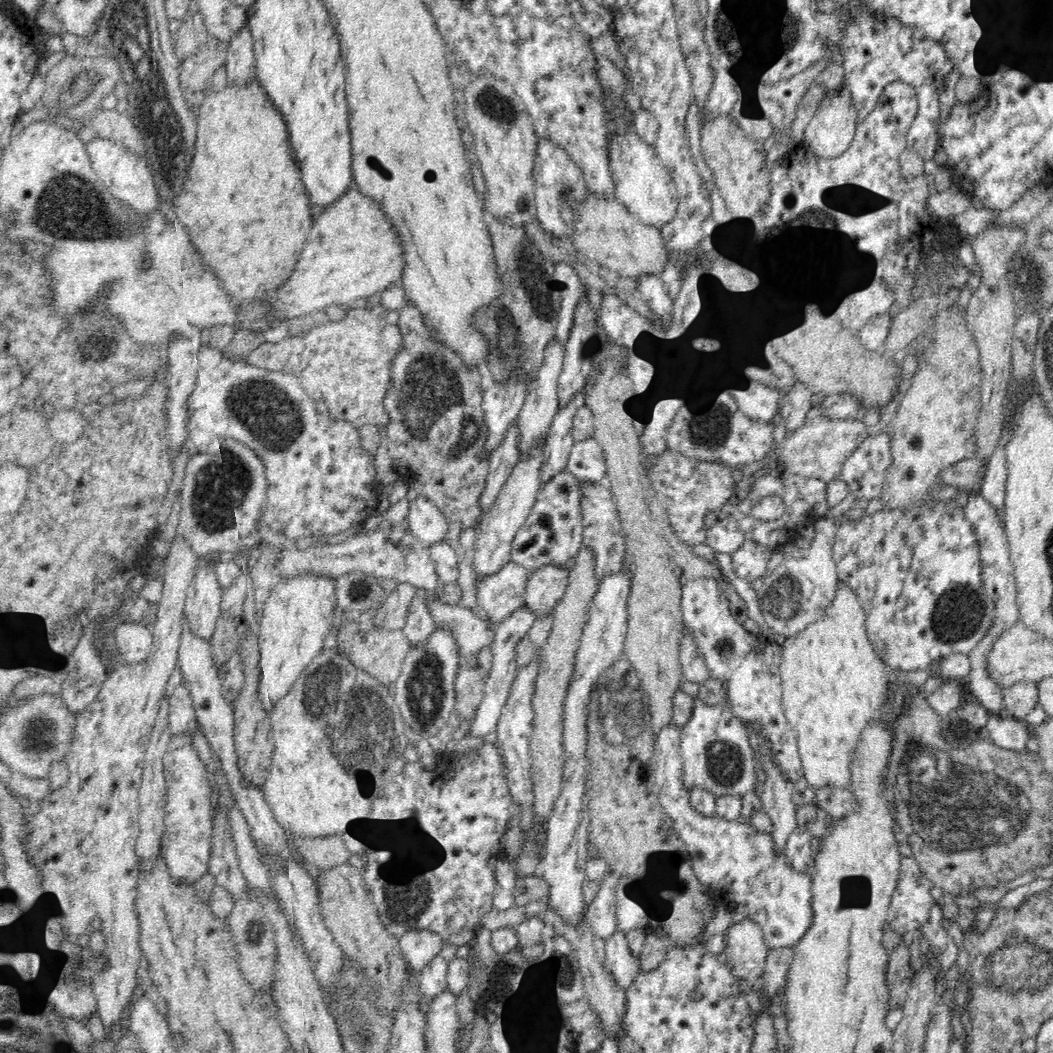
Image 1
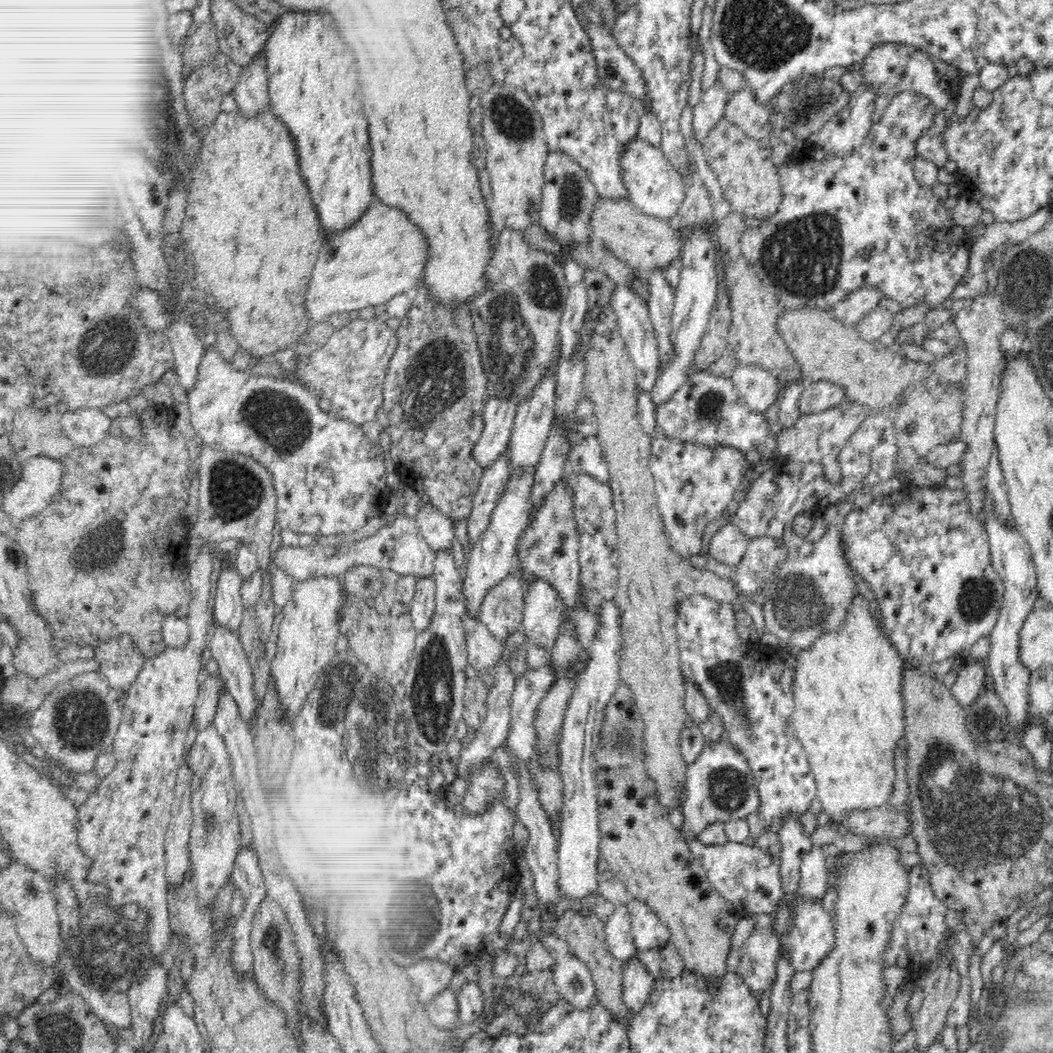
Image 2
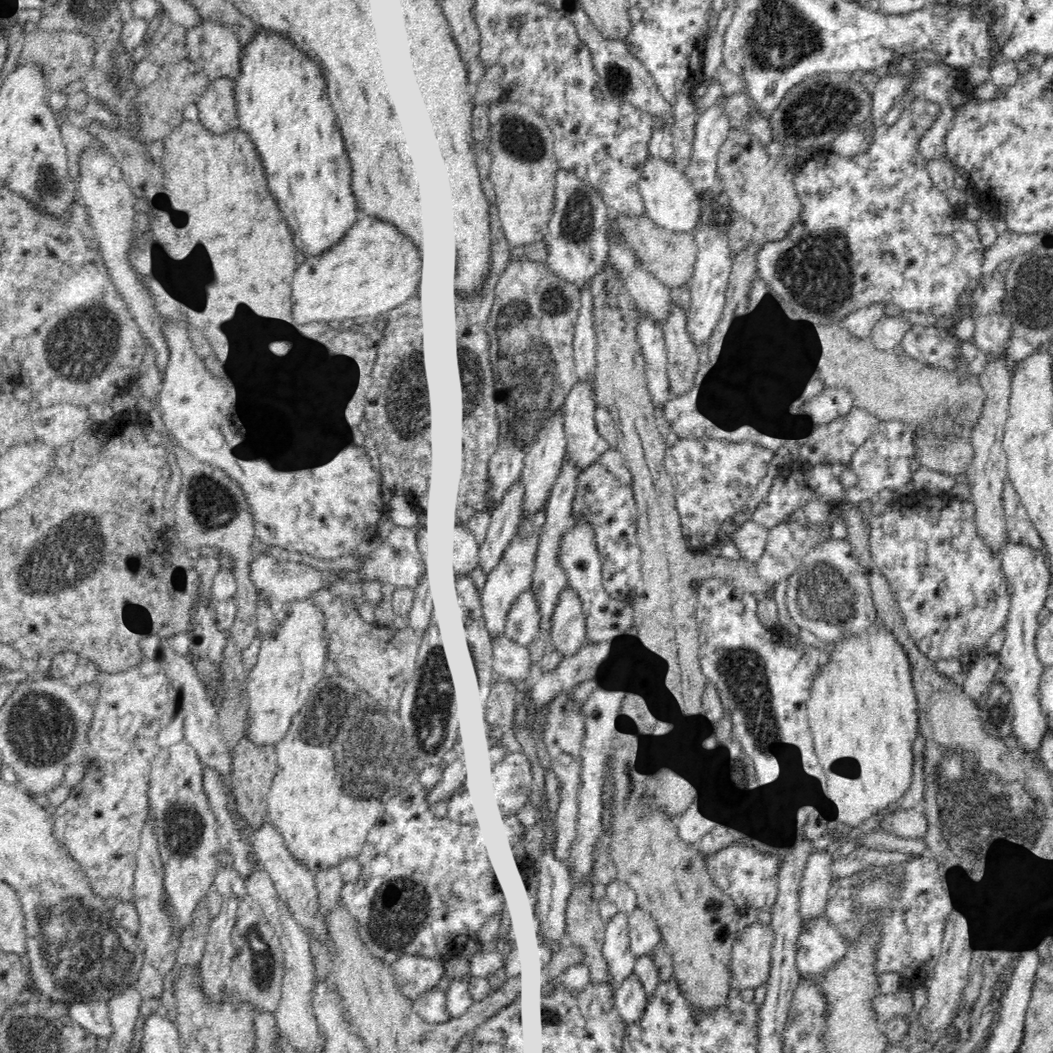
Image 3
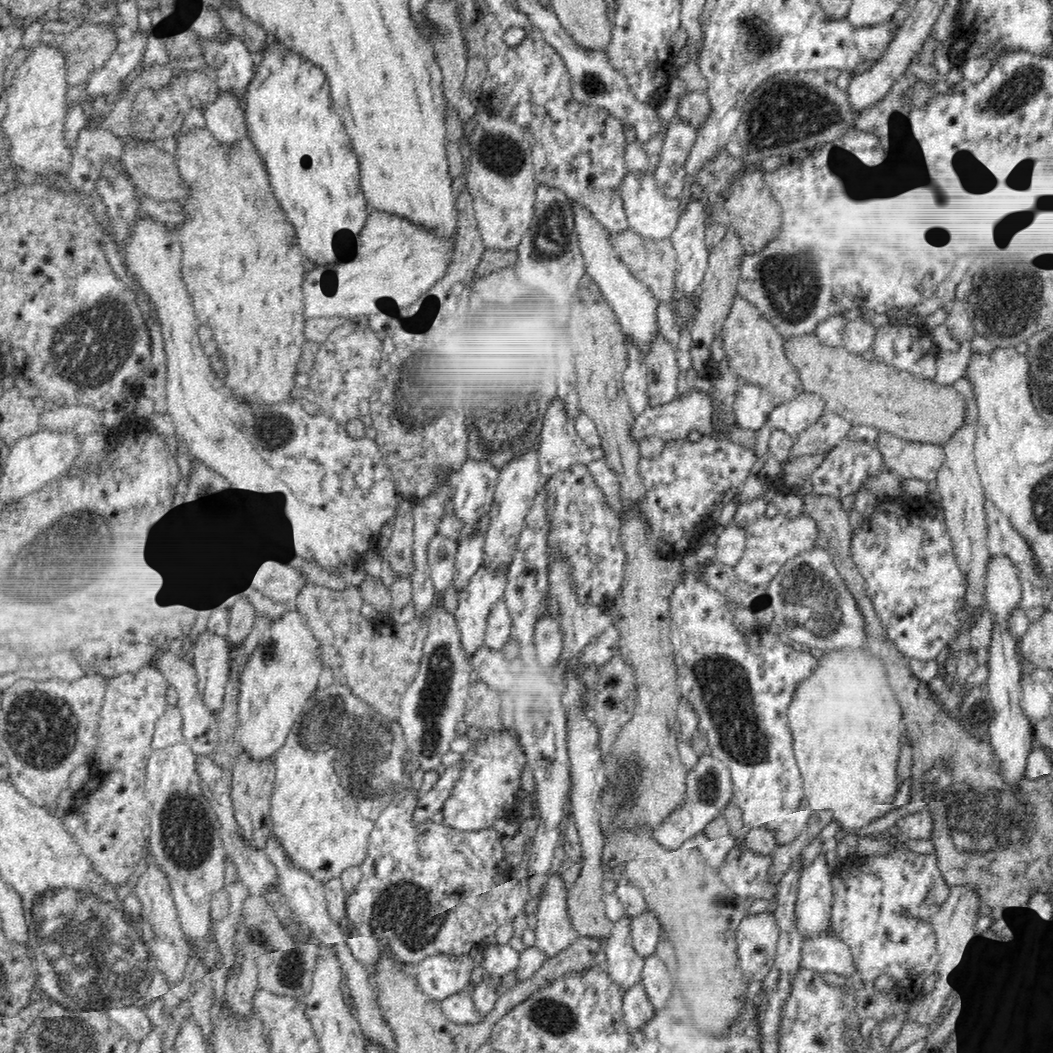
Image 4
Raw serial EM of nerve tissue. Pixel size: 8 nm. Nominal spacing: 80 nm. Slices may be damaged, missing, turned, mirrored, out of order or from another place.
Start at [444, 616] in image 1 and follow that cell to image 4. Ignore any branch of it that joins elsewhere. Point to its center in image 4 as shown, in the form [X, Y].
[493, 669]

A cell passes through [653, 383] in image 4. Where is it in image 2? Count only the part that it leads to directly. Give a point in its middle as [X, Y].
[660, 303]

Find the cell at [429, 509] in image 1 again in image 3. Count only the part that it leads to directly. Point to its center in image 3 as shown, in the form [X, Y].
[462, 551]

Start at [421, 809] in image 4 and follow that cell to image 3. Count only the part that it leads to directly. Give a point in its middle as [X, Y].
[454, 775]

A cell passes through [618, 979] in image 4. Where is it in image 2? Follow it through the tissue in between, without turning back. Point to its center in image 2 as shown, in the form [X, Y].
[618, 927]

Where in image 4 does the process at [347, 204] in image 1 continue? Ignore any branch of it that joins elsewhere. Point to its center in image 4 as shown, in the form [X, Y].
[395, 263]

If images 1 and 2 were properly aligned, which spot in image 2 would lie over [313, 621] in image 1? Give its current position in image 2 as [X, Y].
[331, 616]

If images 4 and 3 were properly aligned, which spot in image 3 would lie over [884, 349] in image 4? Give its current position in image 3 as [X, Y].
[913, 345]

